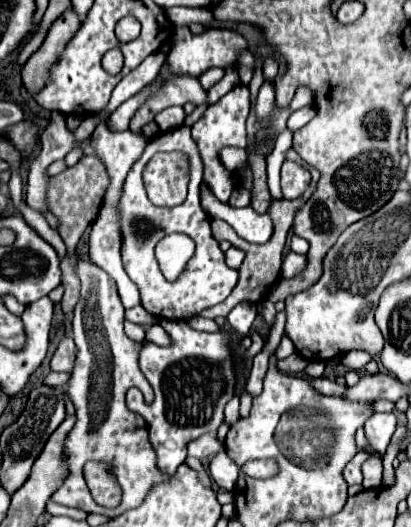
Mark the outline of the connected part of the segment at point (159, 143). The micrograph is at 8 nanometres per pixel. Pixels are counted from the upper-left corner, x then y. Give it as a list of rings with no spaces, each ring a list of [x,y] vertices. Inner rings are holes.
[[[179,127],[175,131],[167,131],[167,133],[151,137],[143,155],[133,163],[133,167],[129,169],[127,179],[123,183],[121,199],[117,203],[123,267],[125,267],[127,275],[131,277],[131,281],[141,291],[141,305],[155,317],[185,319],[187,321],[189,317],[195,317],[201,309],[223,303],[231,295],[235,285],[239,283],[239,271],[231,269],[225,263],[225,255],[221,253],[219,243],[211,235],[211,217],[199,205],[201,177],[203,177],[203,163],[201,163],[199,151],[195,149],[191,129],[189,127]],[[157,151],[183,151],[183,153],[189,155],[189,167],[191,167],[189,195],[177,207],[155,207],[147,197],[145,183],[143,183],[143,169]],[[169,233],[185,233],[185,235],[193,237],[193,241],[197,245],[195,255],[193,255],[193,259],[191,259],[191,263],[185,271],[187,279],[179,279],[175,283],[169,283],[163,277],[161,269],[157,267],[155,253],[153,253],[157,241],[161,241],[161,237],[165,237]]]

